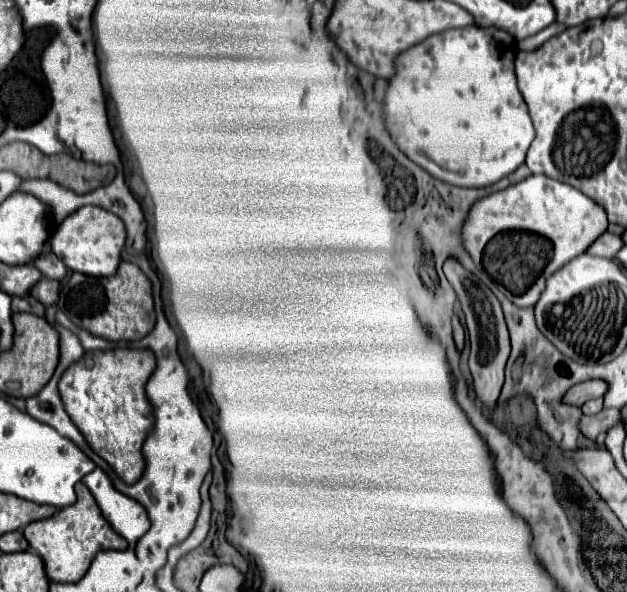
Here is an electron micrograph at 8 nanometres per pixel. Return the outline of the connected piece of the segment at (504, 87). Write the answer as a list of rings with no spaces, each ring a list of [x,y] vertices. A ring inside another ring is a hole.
[[[462,27],[462,29],[448,29],[440,35],[432,35],[430,39],[422,41],[420,45],[408,49],[406,53],[402,53],[396,61],[398,73],[390,79],[390,87],[386,91],[386,101],[384,101],[384,119],[386,119],[386,127],[392,135],[392,139],[396,141],[396,145],[414,161],[418,163],[422,169],[426,169],[430,175],[434,175],[440,181],[446,181],[450,185],[456,187],[488,187],[494,185],[496,181],[500,181],[502,177],[508,177],[510,173],[514,173],[526,159],[526,151],[534,139],[534,127],[532,127],[532,119],[528,115],[528,107],[518,91],[516,85],[516,75],[514,75],[514,53],[516,53],[516,43],[514,37],[510,37],[504,31],[498,31],[494,27]]]

